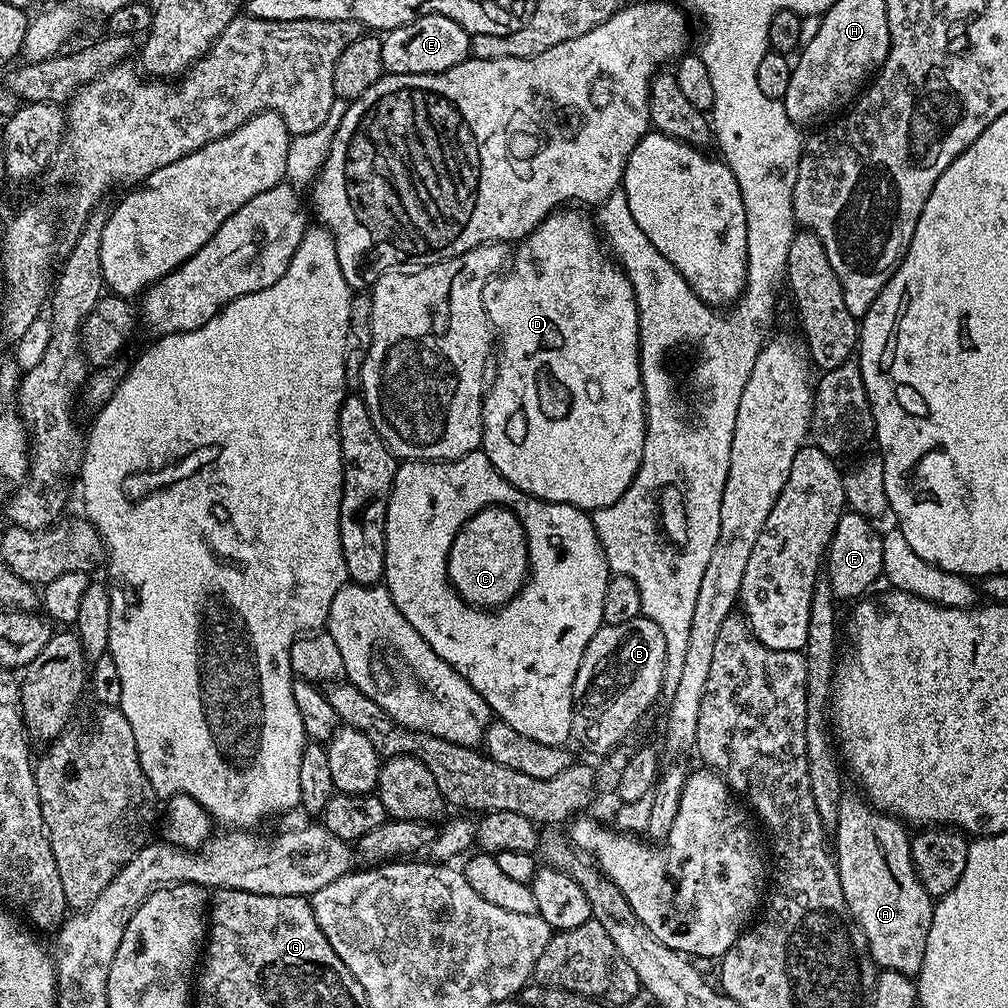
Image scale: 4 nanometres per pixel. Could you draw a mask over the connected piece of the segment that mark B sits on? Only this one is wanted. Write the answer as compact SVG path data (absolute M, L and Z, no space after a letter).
M642 614L630 622L604 624L590 638L586 646L586 654L582 658L582 666L578 666L578 674L574 678L572 691L572 736L580 739L592 752L607 754L619 749L620 744L632 732L632 727L648 712L648 707L662 696L664 686L664 665L666 658L666 638L662 638L662 630L654 622L650 622Z

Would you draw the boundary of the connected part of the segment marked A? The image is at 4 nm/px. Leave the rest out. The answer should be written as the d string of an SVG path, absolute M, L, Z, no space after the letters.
M844 794L838 806L834 855L846 906L866 938L877 969L915 977L928 949L934 900L914 870L907 830L897 817L872 807L863 795Z

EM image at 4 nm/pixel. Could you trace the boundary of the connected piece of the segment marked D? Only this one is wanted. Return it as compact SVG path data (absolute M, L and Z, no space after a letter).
M568 210L551 212L529 236L519 241L515 245L510 267L503 274L489 280L484 288L484 306L488 319L491 327L498 333L498 355L494 360L494 375L484 393L482 451L507 480L515 488L526 493L529 498L567 504L570 508L595 510L618 502L618 498L626 494L642 462L642 450L646 442L646 410L644 387L640 377L638 306L628 276L606 251L593 221L589 217L588 221L580 212L564 211Z

